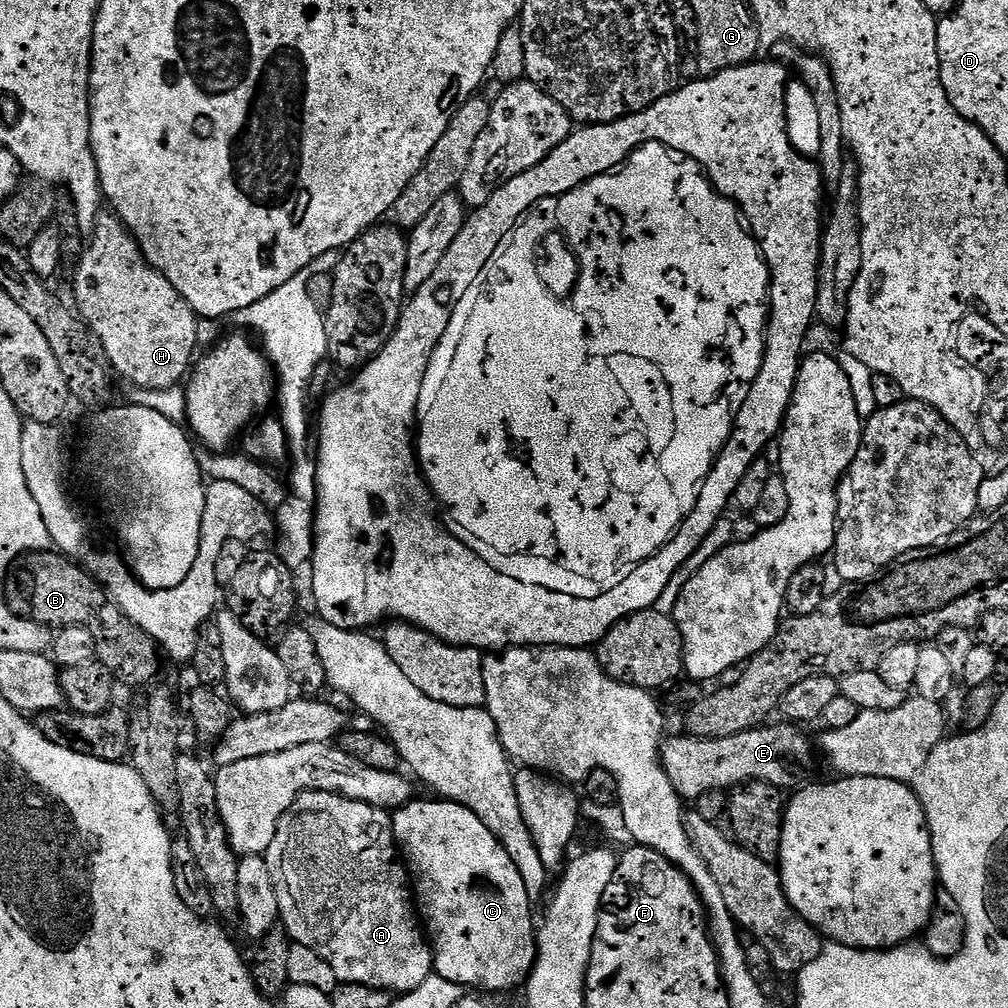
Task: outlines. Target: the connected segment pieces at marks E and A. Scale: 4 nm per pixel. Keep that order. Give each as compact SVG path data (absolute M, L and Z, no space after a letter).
M791 722L772 723L713 740L691 734L672 736L669 740L667 737L660 750L660 760L681 801L695 802L702 794L731 790L750 780L761 780L781 790L795 789L796 776L810 771L816 764L814 740L804 733L807 731L803 727Z
M301 792L299 798L286 810L286 814L278 822L278 830L274 834L274 842L270 842L266 853L270 878L274 878L274 894L278 894L278 910L282 927L292 937L293 941L302 946L310 946L334 970L337 981L345 984L366 984L371 988L383 988L385 992L403 994L413 992L426 978L433 975L434 957L432 946L425 929L422 927L421 917L414 899L414 888L410 883L410 873L402 863L401 853L398 851L396 835L392 829L391 815L383 808L376 808L361 800L351 800L333 792Z

